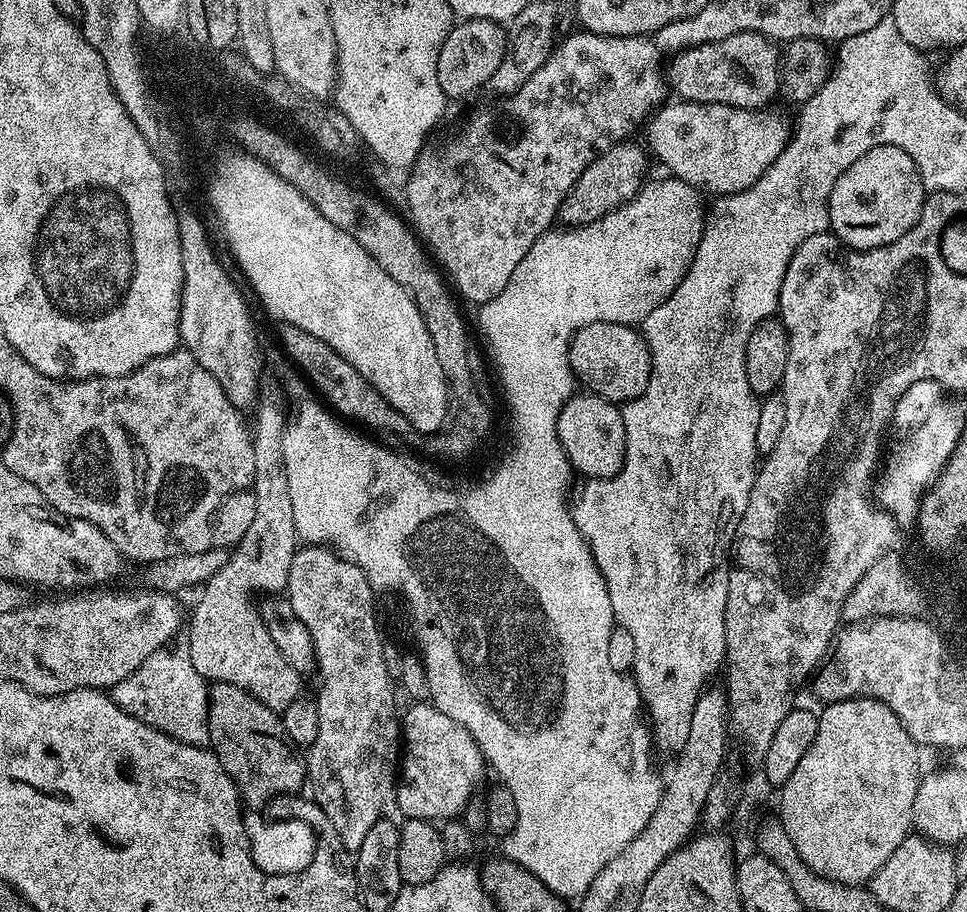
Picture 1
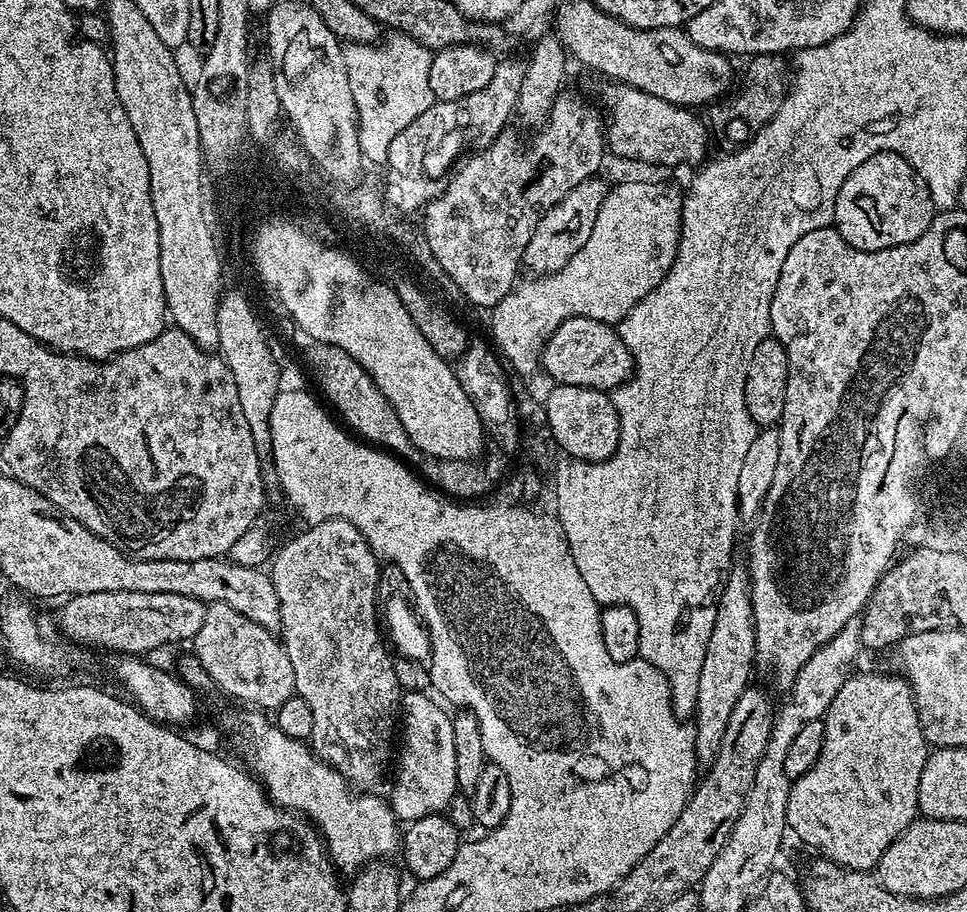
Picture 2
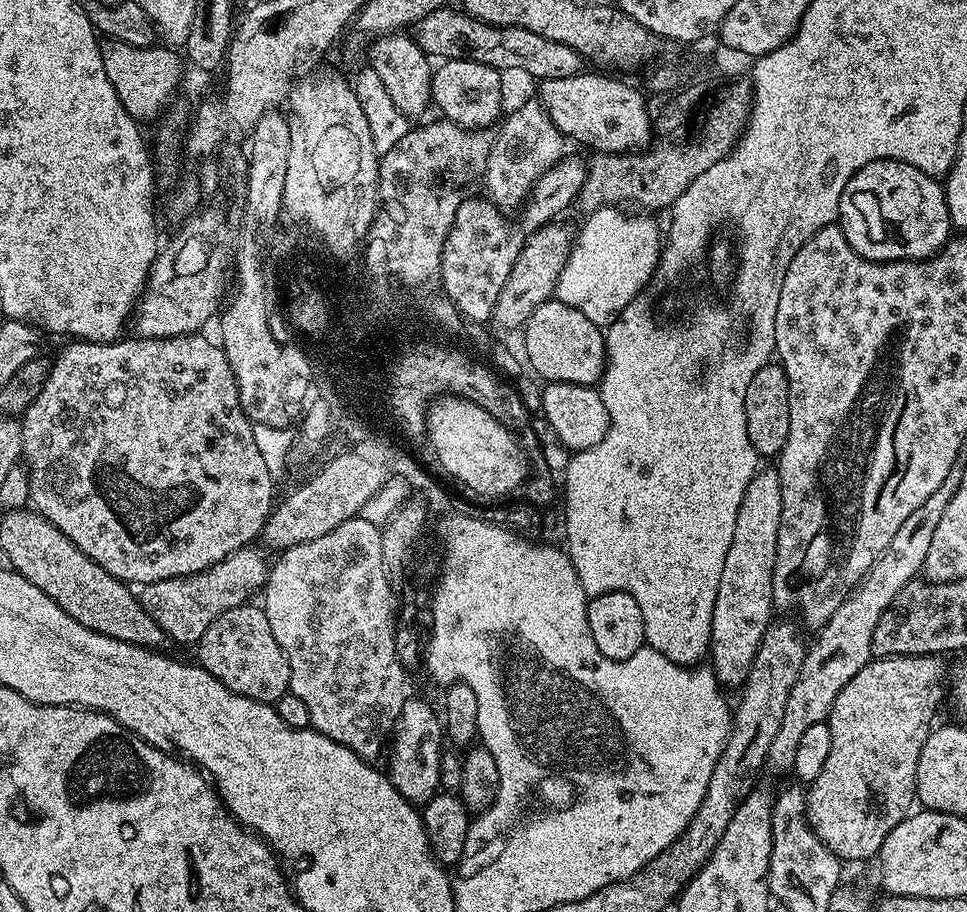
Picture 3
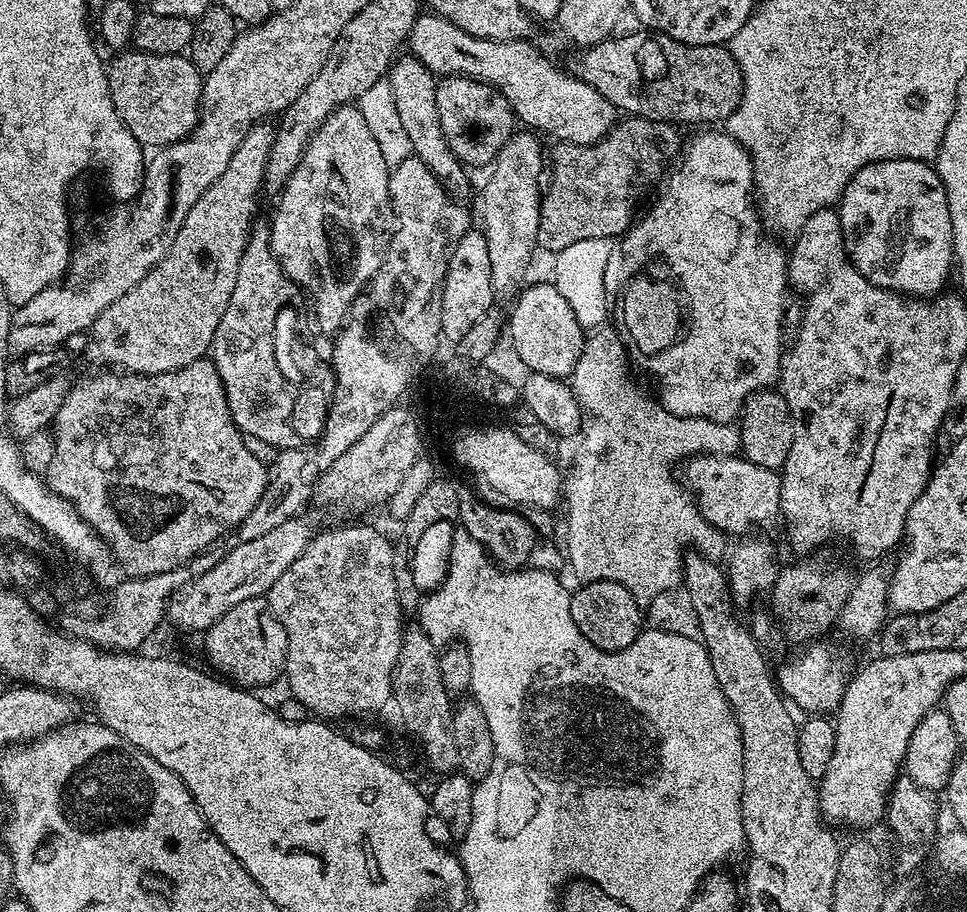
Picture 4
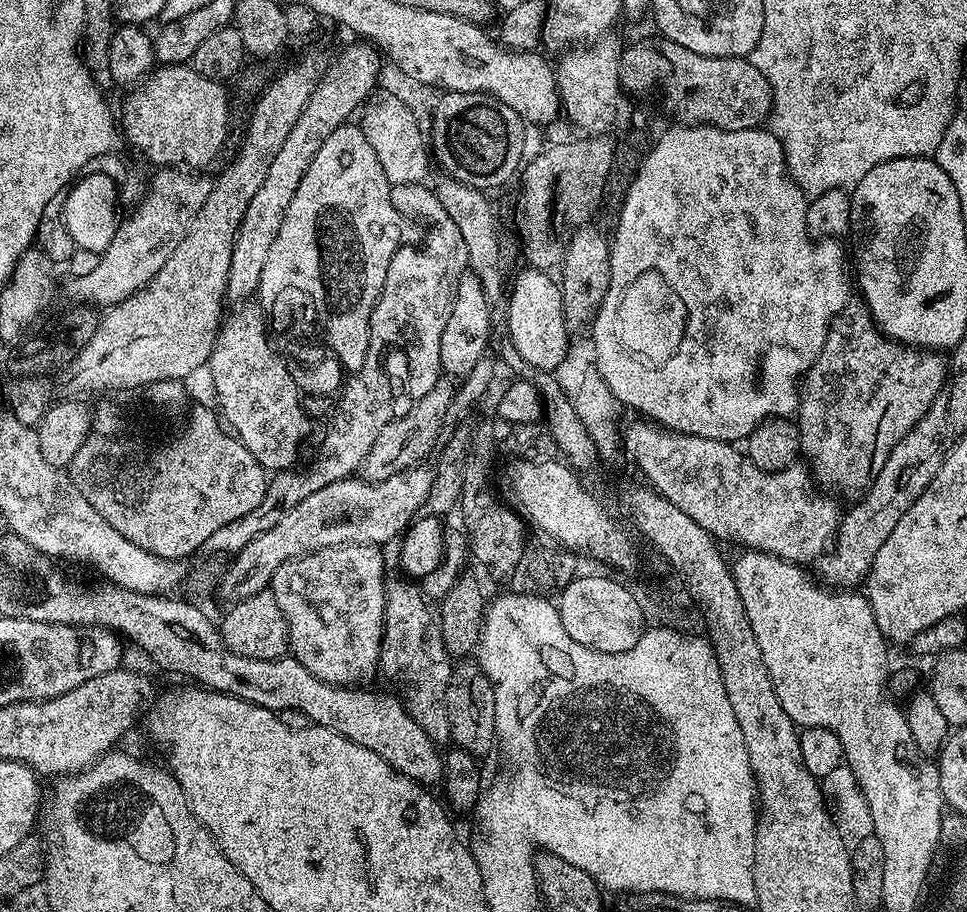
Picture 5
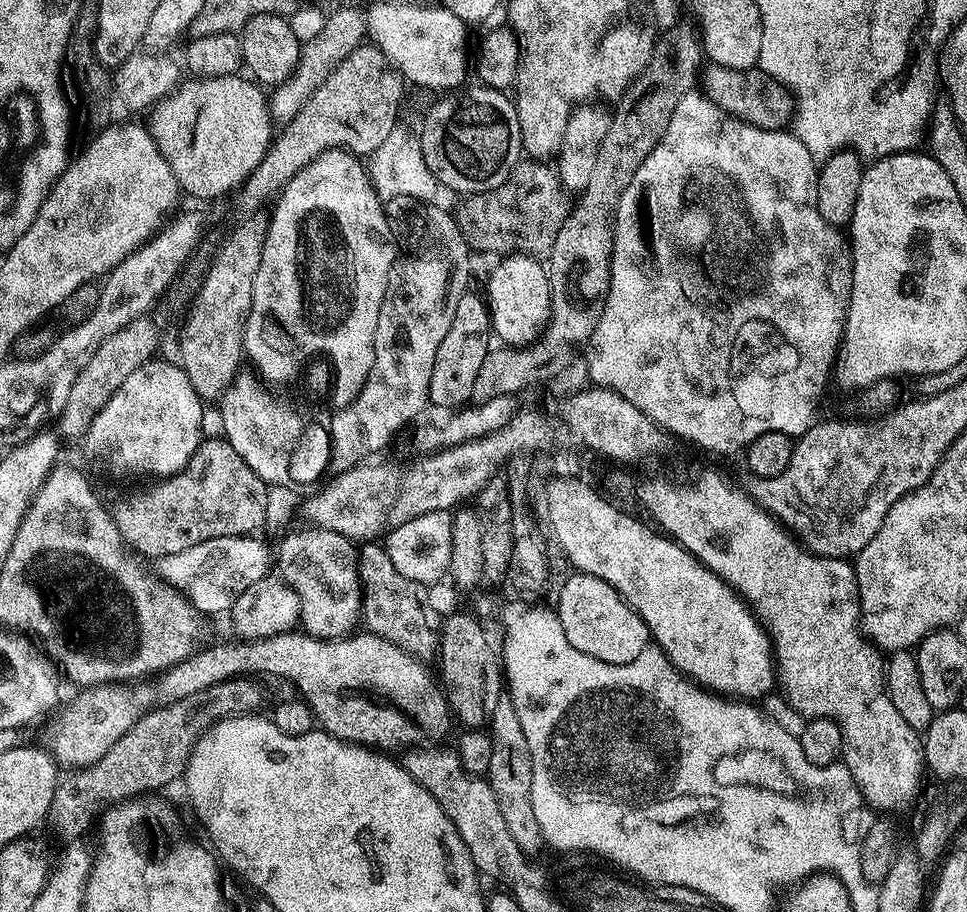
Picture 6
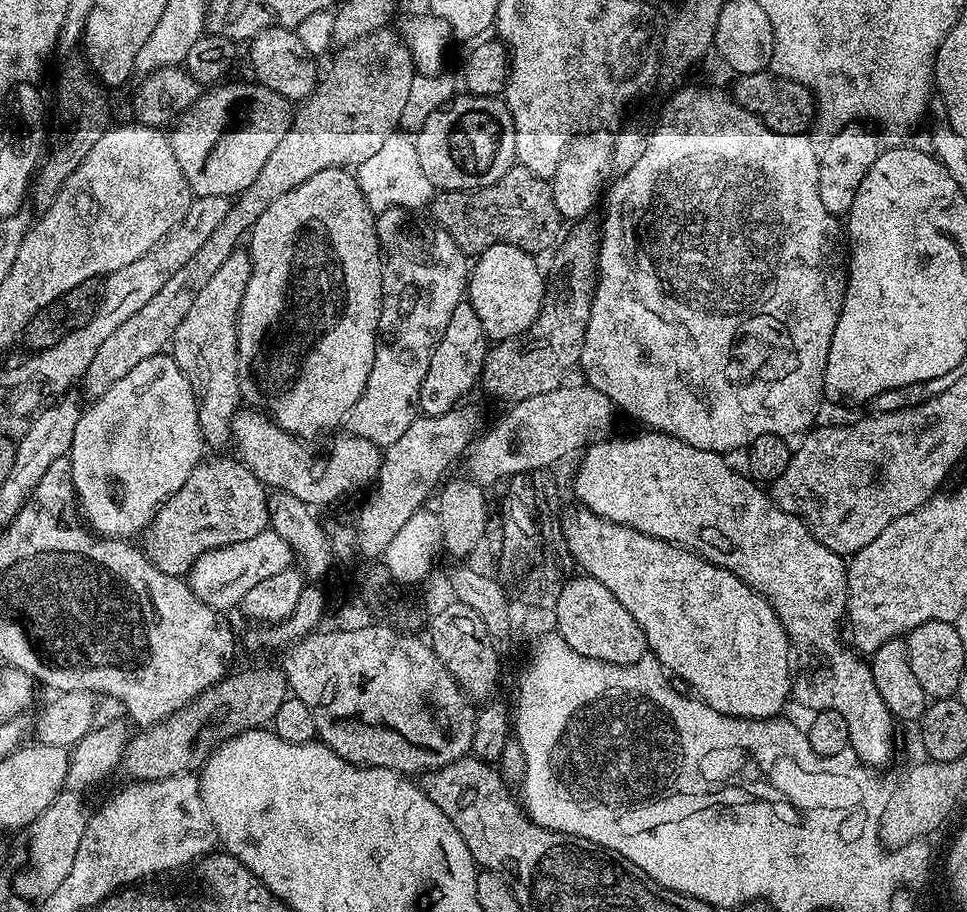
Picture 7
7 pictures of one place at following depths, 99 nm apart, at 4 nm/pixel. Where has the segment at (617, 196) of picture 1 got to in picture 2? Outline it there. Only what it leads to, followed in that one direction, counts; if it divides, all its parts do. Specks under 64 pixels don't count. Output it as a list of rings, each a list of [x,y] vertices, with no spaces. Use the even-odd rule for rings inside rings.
[[[593,178],[586,182],[580,182],[550,210],[542,214],[538,226],[534,226],[534,234],[530,234],[530,242],[526,242],[523,267],[528,268],[533,277],[549,276],[551,272],[557,272],[566,267],[570,258],[586,246],[586,238],[590,238],[590,230],[594,230],[594,218],[598,218],[598,210],[602,210],[602,202],[608,196],[609,181]]]

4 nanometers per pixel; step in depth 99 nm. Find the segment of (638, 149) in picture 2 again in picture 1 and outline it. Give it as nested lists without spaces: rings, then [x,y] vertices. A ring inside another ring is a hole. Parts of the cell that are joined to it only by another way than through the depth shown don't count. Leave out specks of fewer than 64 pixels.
[[[692,100],[675,103],[665,103],[648,117],[647,151],[655,159],[657,156],[675,179],[705,193],[713,192],[716,198],[741,192],[758,182],[783,154],[794,131],[793,121],[788,121],[787,114],[772,107],[757,110],[725,104],[695,104]]]

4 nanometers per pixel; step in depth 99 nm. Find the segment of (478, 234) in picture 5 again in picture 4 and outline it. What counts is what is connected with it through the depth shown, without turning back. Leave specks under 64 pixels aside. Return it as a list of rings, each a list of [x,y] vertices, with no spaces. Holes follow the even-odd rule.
[[[405,56],[406,58],[399,57],[389,69],[388,83],[394,94],[398,118],[409,135],[413,155],[431,170],[451,195],[464,198],[460,196],[468,192],[468,176],[464,173],[467,171],[441,134],[441,119],[438,117],[437,108],[437,79],[414,56]]]

